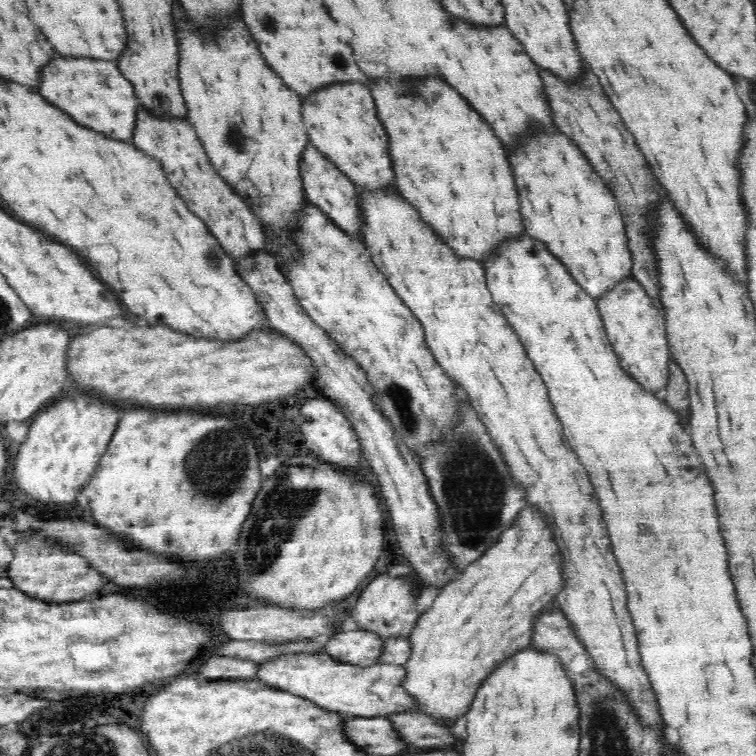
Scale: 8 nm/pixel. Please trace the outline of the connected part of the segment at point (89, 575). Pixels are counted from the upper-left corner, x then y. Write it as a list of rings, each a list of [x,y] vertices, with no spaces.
[[[44,540],[16,541],[13,548],[14,558],[8,568],[8,580],[12,586],[26,596],[46,602],[46,604],[64,604],[64,602],[80,602],[86,596],[100,590],[100,574],[86,566],[86,562],[74,553],[53,542]]]

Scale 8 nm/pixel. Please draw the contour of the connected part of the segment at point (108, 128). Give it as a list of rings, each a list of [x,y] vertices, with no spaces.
[[[58,58],[52,62],[52,66],[48,66],[48,70],[44,70],[44,78],[52,84],[42,84],[40,94],[66,116],[70,116],[76,124],[104,134],[110,140],[128,142],[134,138],[140,111],[138,97],[130,81],[120,74],[114,62]]]

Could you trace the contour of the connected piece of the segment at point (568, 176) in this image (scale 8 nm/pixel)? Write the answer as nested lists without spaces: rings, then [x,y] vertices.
[[[566,136],[534,140],[512,164],[528,236],[562,258],[560,262],[590,298],[598,301],[623,282],[633,280],[634,259],[618,202]]]

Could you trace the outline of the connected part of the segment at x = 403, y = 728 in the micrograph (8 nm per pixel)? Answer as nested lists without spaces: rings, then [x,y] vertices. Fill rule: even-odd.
[[[398,712],[398,714],[388,714],[388,722],[392,724],[394,732],[406,746],[414,748],[440,747],[454,742],[450,738],[446,726],[434,724],[432,720],[420,712]]]

